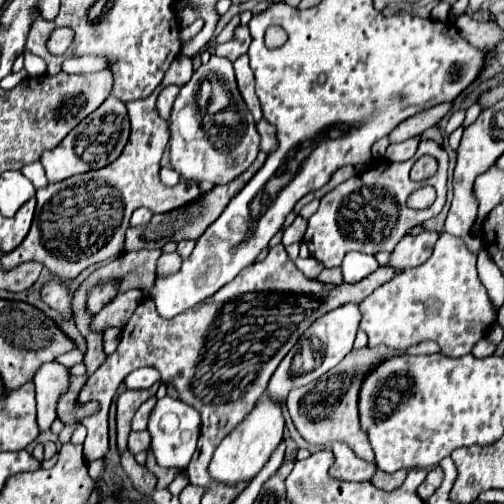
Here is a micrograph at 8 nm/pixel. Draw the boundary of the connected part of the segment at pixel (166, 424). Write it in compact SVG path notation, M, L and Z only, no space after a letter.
M166 395L164 399L158 399L158 403L150 415L148 431L152 435L152 451L156 455L158 465L184 471L196 451L196 441L200 435L200 415L196 413L196 409L192 409L184 401Z

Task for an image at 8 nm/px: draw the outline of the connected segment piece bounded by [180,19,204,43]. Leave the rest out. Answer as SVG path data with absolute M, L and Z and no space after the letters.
M196 19L190 27L186 27L186 29L182 29L182 31L180 31L180 41L182 41L182 43L190 41L196 33L200 33L200 29L202 29L202 27L204 27L204 21L202 21L202 19Z

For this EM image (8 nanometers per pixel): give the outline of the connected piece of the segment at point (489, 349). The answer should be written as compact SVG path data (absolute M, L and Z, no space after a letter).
M486 337L476 347L472 347L474 357L488 357L488 355L494 355L494 353L496 353L496 345L490 343Z

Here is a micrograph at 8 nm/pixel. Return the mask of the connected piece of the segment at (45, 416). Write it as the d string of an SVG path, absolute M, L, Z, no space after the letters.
M56 361L42 363L34 375L36 399L38 399L38 429L44 433L50 429L52 421L56 419L56 403L58 397L68 387L68 369Z

